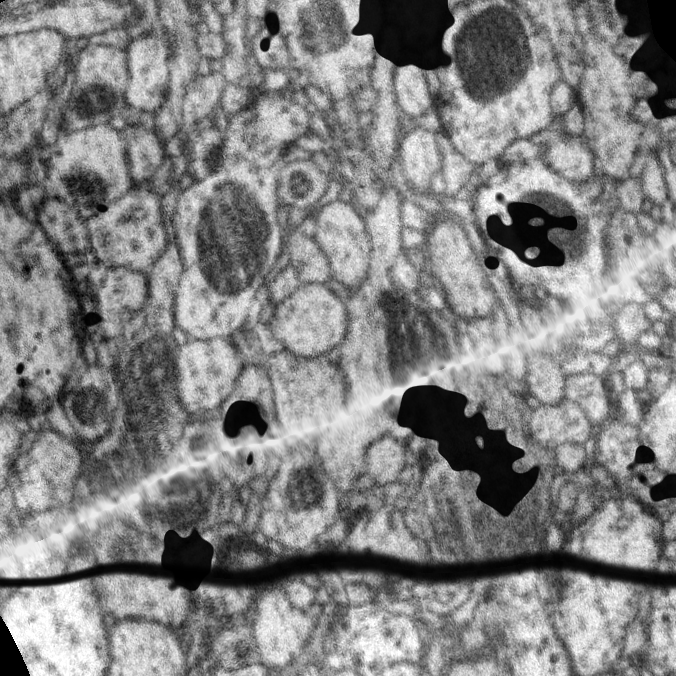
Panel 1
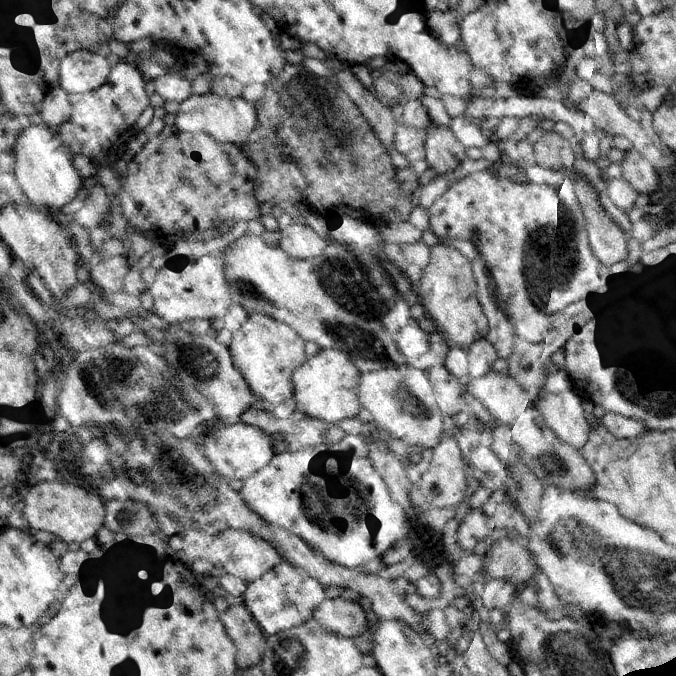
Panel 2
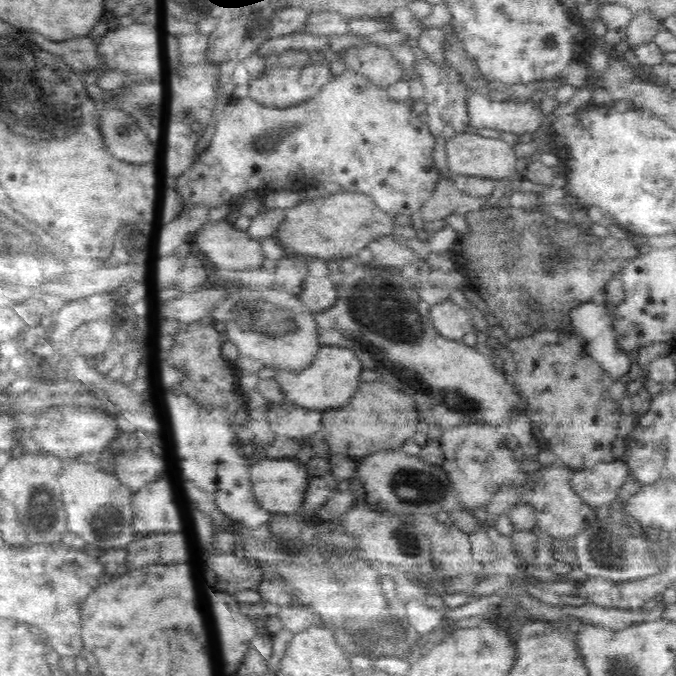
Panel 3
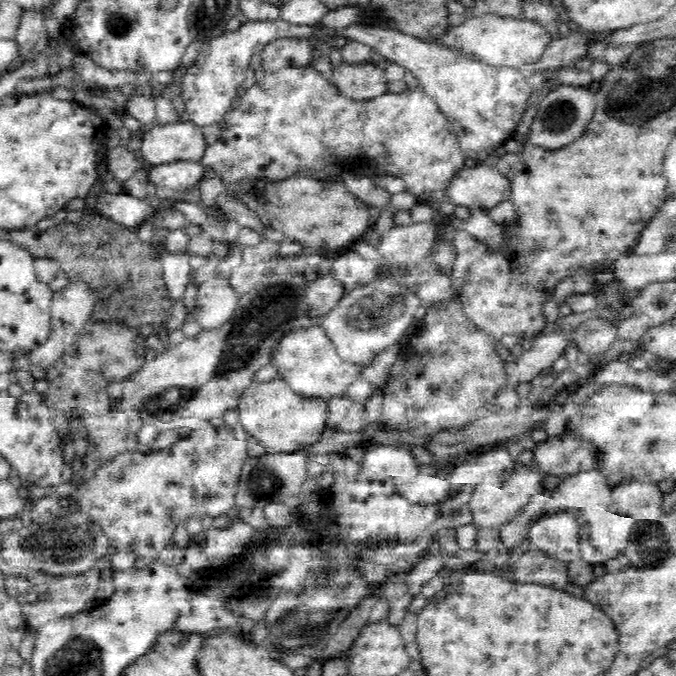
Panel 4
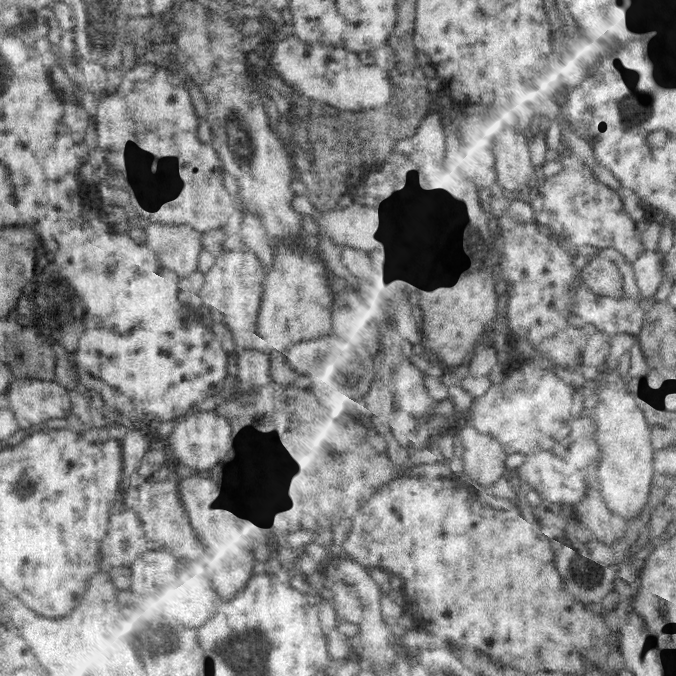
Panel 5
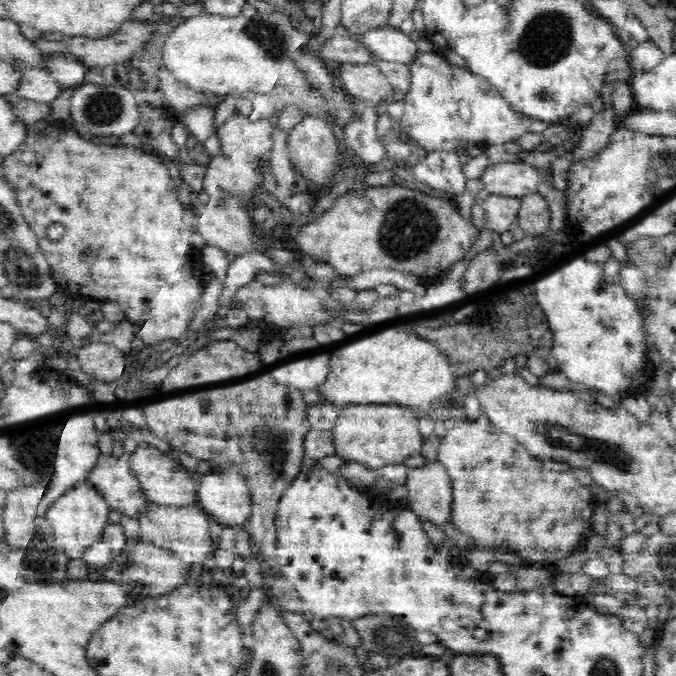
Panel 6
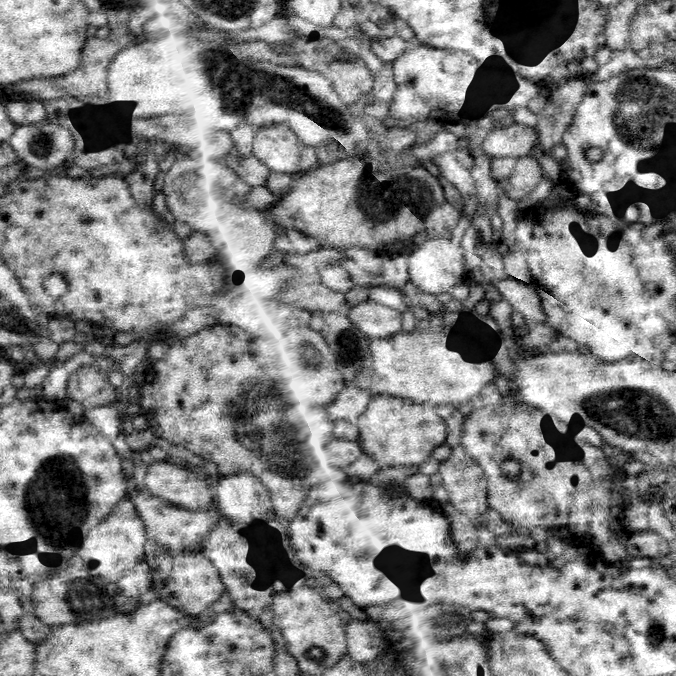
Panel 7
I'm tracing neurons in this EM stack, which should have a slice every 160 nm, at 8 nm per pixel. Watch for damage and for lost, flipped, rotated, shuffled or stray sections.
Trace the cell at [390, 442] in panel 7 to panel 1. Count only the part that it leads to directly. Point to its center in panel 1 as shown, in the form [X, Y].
[310, 394]

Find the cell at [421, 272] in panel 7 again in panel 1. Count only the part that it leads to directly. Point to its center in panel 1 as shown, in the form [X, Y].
[384, 460]

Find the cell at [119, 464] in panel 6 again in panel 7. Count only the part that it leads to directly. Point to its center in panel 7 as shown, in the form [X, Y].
[178, 532]

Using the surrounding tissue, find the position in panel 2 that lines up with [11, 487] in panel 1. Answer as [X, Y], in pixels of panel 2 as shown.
[18, 523]

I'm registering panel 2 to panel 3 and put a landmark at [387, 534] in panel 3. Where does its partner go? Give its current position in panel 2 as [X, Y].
[151, 399]

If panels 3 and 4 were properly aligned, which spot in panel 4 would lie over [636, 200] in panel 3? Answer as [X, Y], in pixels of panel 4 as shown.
[29, 185]

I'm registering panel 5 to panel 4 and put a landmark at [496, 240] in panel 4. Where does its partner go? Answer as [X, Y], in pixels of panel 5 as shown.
[455, 509]

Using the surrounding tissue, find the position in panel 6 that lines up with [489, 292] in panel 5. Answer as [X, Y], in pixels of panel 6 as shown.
[364, 204]

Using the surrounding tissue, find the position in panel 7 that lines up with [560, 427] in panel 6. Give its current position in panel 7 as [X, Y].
[573, 385]

